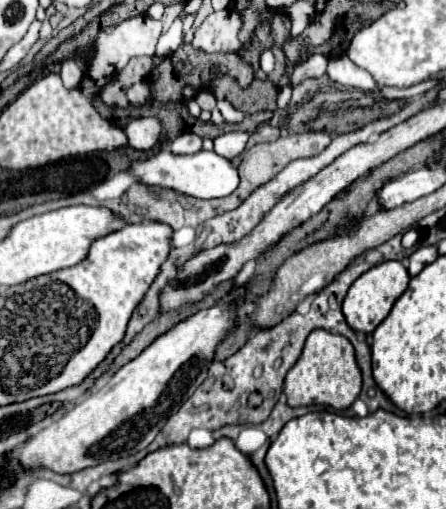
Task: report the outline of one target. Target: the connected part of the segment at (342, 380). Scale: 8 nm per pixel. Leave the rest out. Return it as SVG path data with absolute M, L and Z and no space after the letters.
M314 329L304 345L302 355L290 367L284 379L284 395L288 397L290 407L300 405L330 405L334 409L348 409L358 397L362 387L360 367L356 363L352 343L338 333L326 329Z

